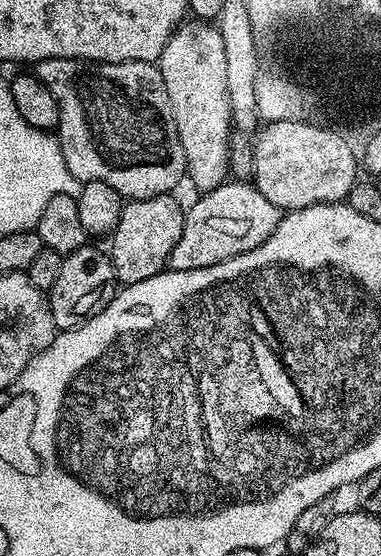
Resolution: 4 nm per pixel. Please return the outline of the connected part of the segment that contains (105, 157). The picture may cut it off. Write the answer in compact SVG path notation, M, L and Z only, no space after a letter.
M46 59L35 62L34 75L46 87L50 87L50 95L58 99L58 140L62 159L66 159L66 167L70 167L70 175L81 183L85 181L105 181L118 191L120 196L133 201L141 201L148 197L148 191L154 187L170 187L175 190L181 184L178 175L168 175L174 179L164 183L162 175L156 171L150 179L148 171L148 139L150 137L178 137L178 127L174 123L174 111L170 107L170 99L166 95L164 80L159 68L150 61L123 61L106 65L90 61L74 59Z

